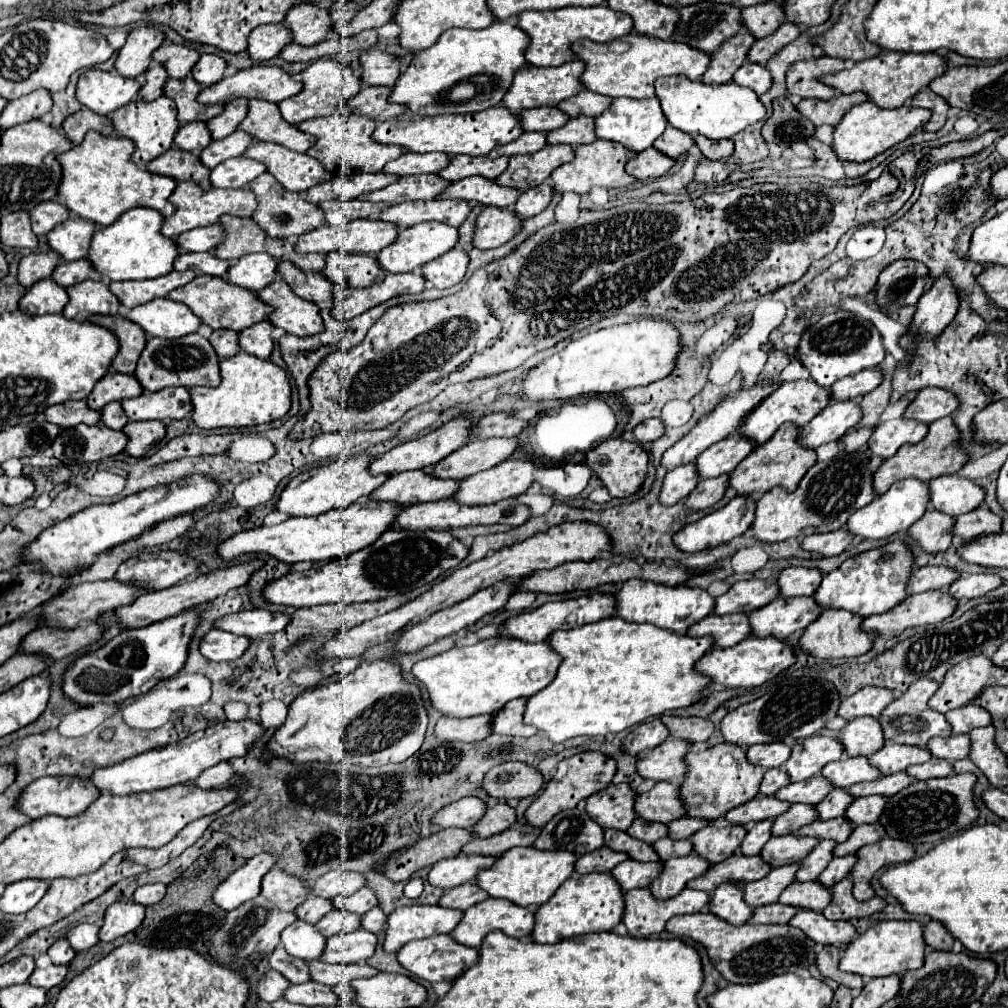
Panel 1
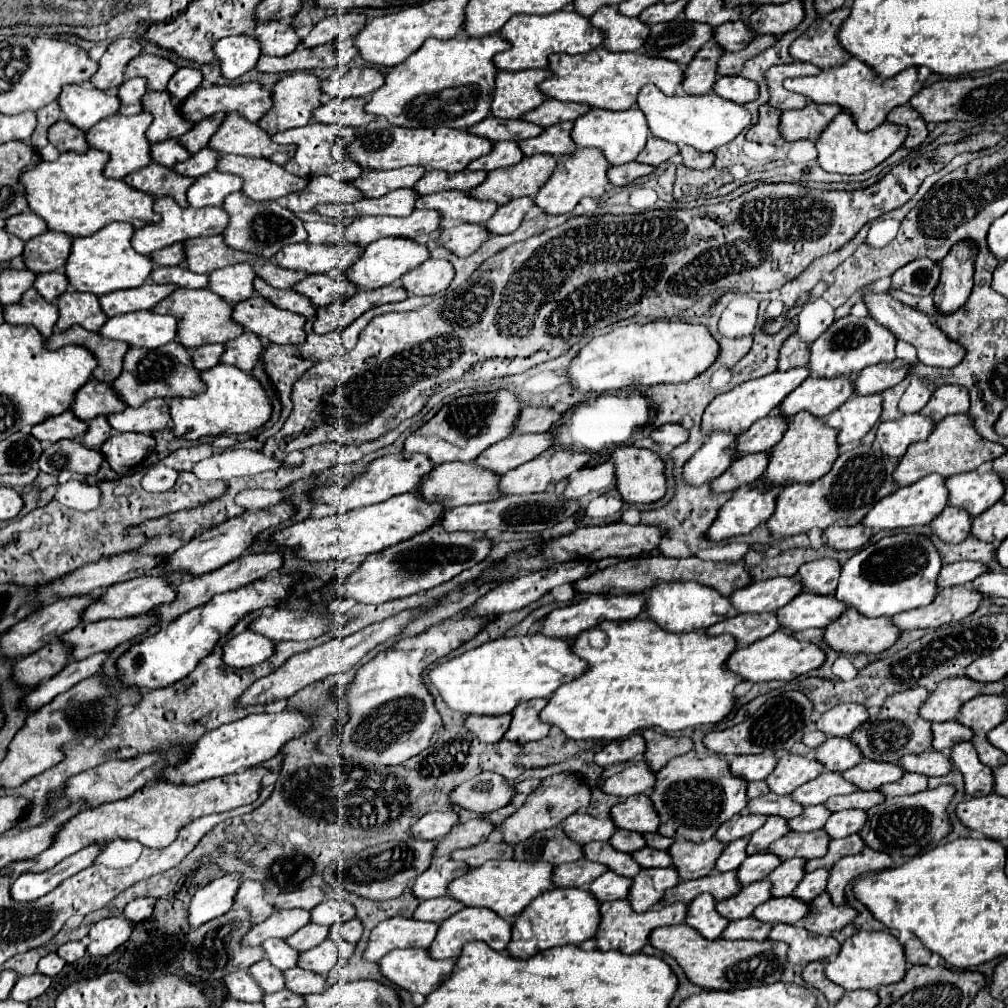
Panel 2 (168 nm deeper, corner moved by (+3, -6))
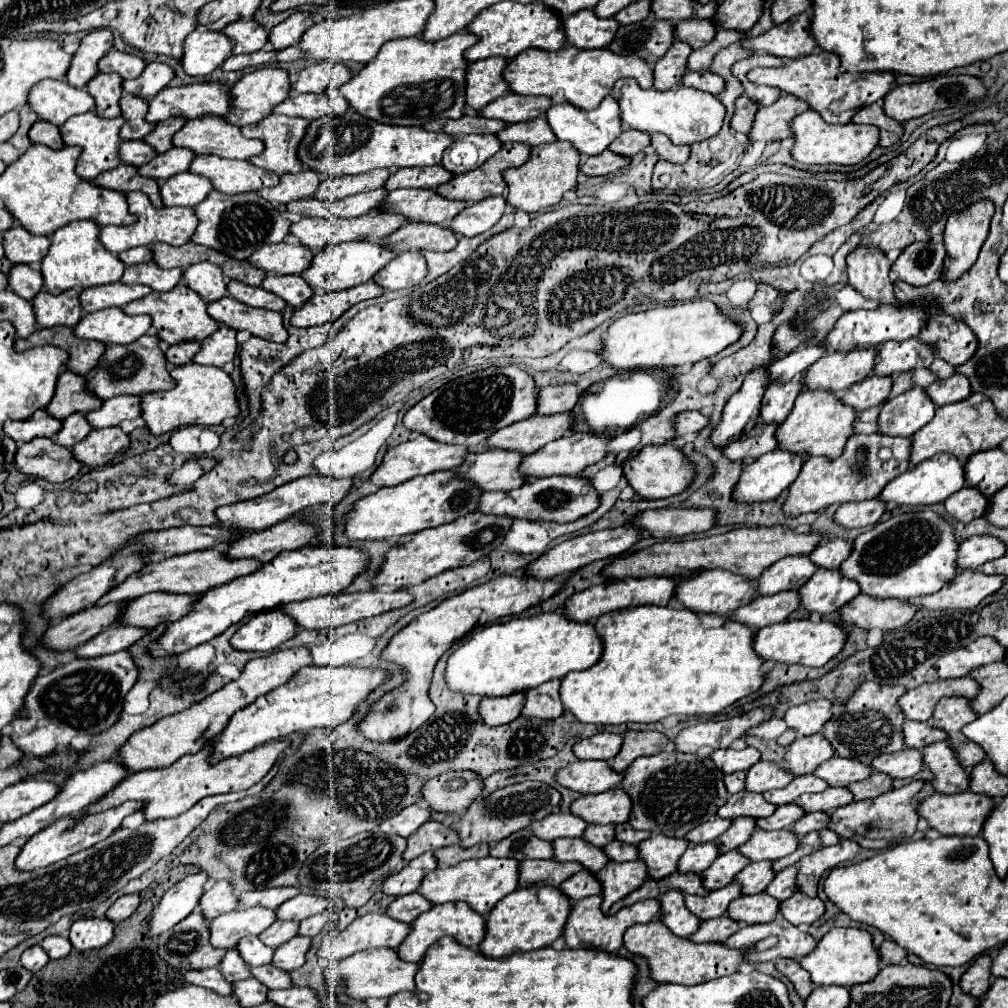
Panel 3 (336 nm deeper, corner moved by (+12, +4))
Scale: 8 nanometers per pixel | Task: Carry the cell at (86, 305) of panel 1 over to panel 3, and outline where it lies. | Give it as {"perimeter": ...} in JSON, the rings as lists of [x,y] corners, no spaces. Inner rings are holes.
{"perimeter":[[[42,290],[32,298],[32,306],[36,324],[40,328],[52,328],[52,326],[72,328],[82,318],[82,308],[76,290],[66,290],[58,296]]]}

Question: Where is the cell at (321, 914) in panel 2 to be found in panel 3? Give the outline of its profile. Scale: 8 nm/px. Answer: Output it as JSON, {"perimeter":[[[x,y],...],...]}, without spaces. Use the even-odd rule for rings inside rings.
{"perimeter":[[[298,894],[296,898],[290,898],[288,902],[282,902],[276,908],[276,918],[278,920],[304,920],[312,914],[324,912],[328,906],[328,900],[322,896],[314,896],[314,894]]]}

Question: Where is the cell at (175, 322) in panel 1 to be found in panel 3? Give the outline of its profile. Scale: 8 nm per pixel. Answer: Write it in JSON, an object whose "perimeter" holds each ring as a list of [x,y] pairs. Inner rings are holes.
{"perimeter":[[[104,308],[84,314],[72,328],[76,338],[96,340],[102,344],[132,344],[150,328],[150,316],[128,316],[120,308]]]}

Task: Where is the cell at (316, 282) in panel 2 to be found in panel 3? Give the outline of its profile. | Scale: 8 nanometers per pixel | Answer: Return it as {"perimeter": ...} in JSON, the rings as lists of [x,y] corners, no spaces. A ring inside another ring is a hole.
{"perimeter":[[[268,274],[262,282],[262,288],[280,296],[288,306],[300,308],[314,292],[300,276],[272,276]]]}

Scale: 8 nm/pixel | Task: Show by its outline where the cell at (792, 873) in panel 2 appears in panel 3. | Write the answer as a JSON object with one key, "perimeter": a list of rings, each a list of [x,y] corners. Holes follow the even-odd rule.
{"perimeter":[[[752,862],[734,876],[734,882],[742,886],[742,894],[760,894],[772,878],[772,862]]]}

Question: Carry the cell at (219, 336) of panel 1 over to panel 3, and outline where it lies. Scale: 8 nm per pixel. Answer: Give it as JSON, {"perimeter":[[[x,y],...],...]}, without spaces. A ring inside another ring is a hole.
{"perimeter":[[[182,342],[182,344],[170,346],[164,354],[166,354],[168,364],[182,366],[182,364],[188,364],[198,350],[200,350],[200,342]]]}

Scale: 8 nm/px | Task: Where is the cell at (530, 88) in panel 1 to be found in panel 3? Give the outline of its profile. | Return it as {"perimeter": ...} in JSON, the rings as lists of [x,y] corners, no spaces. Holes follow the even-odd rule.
{"perimeter":[[[486,58],[468,64],[466,78],[466,104],[474,110],[484,108],[488,102],[500,98],[508,92],[508,84],[502,78],[508,60],[504,58]]]}

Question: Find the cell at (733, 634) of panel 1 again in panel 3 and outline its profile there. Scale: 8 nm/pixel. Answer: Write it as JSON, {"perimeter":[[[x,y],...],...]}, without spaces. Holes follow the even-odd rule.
{"perimeter":[[[784,590],[772,596],[758,596],[750,604],[740,606],[730,618],[752,628],[764,628],[768,624],[784,622],[798,606],[800,606],[798,590]]]}

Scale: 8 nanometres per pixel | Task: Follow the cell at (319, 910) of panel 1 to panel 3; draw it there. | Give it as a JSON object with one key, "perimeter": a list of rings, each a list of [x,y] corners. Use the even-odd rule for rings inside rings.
{"perimeter":[[[254,906],[246,910],[232,910],[220,914],[210,922],[210,942],[216,948],[236,948],[236,942],[244,936],[258,936],[276,920],[276,912]]]}

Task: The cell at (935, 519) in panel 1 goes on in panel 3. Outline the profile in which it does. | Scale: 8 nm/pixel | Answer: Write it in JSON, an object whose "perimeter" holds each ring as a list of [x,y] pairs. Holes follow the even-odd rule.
{"perimeter":[[[964,486],[962,490],[958,490],[956,494],[952,494],[946,502],[946,514],[958,522],[970,522],[976,518],[976,510],[978,510],[978,518],[984,516],[986,508],[988,508],[988,498],[970,486]]]}

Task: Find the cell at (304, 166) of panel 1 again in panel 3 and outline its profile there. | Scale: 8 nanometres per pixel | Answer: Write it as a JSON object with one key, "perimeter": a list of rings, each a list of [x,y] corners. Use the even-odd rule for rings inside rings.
{"perimeter":[[[198,156],[188,170],[206,176],[212,186],[224,194],[254,192],[266,186],[276,186],[280,178],[274,172],[256,168],[248,160],[224,160],[220,156]]]}

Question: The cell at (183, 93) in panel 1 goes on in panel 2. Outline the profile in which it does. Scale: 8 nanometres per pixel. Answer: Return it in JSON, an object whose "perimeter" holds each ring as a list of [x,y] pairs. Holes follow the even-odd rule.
{"perimeter":[[[167,90],[163,92],[147,92],[147,96],[143,96],[143,110],[153,114],[153,124],[147,128],[147,138],[149,142],[161,142],[161,140],[169,140],[169,138],[177,138],[183,136],[185,132],[189,132],[189,128],[193,128],[193,122],[185,120],[177,106],[173,104],[173,98]]]}

